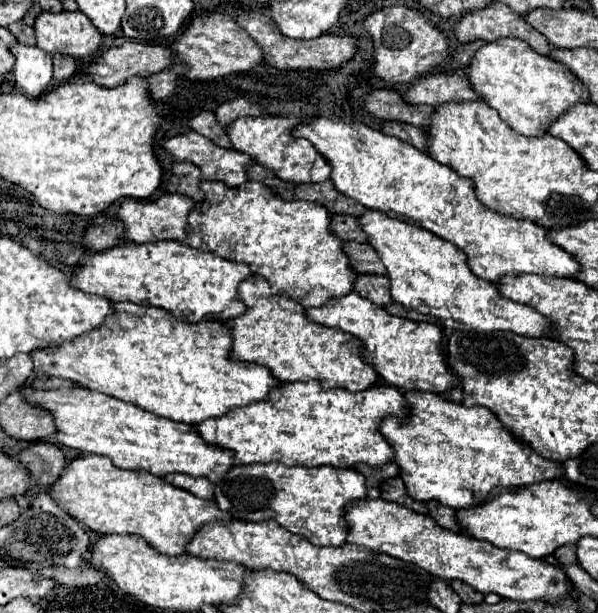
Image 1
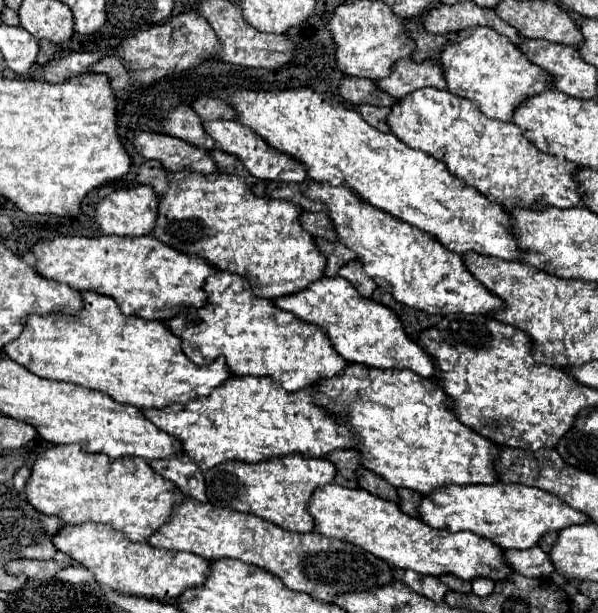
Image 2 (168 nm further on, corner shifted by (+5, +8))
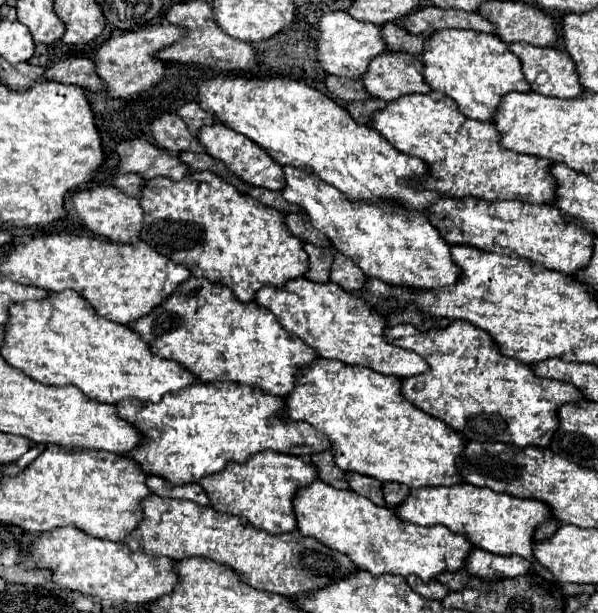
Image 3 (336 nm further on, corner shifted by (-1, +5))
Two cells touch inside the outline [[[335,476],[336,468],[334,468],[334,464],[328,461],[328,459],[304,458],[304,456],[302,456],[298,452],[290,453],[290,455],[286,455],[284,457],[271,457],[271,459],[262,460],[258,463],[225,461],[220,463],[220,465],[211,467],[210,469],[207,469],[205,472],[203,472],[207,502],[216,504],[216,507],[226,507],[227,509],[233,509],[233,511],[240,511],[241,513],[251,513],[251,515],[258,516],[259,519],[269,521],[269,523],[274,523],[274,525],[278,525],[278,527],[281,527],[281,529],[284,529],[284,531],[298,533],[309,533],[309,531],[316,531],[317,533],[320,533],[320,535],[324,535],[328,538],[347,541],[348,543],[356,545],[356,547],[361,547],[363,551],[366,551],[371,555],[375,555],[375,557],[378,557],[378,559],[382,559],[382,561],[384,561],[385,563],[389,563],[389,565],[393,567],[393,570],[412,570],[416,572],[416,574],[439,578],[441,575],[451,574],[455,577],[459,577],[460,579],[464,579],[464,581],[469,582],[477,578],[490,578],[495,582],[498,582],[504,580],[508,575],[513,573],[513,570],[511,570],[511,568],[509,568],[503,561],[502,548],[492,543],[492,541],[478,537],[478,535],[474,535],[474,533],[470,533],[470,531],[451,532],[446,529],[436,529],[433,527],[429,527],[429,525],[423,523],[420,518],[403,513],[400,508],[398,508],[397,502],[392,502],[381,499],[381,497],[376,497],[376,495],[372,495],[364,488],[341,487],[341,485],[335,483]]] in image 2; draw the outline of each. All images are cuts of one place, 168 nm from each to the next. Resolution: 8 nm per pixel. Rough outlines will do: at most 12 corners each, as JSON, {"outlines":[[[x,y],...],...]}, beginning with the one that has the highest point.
{"outlines":[[[300,453],[203,472],[207,502],[314,531],[308,501],[335,483]],[[318,486],[314,531],[393,570],[469,582],[513,573],[502,548],[429,527],[364,488]]]}

